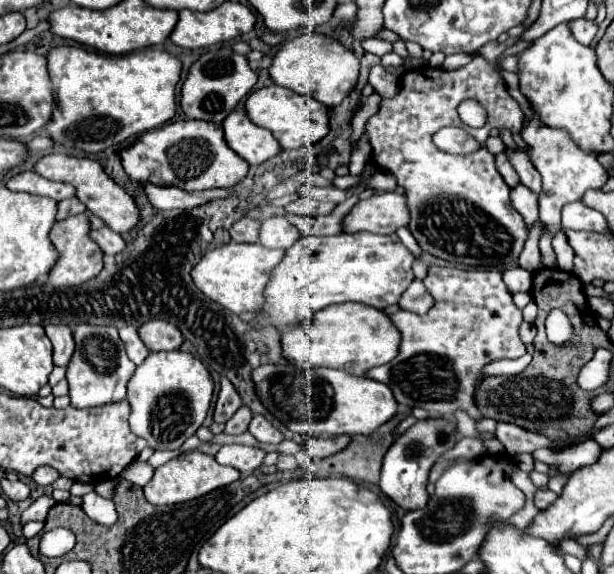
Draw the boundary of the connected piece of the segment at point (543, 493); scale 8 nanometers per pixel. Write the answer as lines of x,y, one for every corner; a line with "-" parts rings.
538,489
536,495
534,495
534,505
538,509
546,509
546,507
550,507
556,501
556,497
558,495
554,491
550,491
550,489

